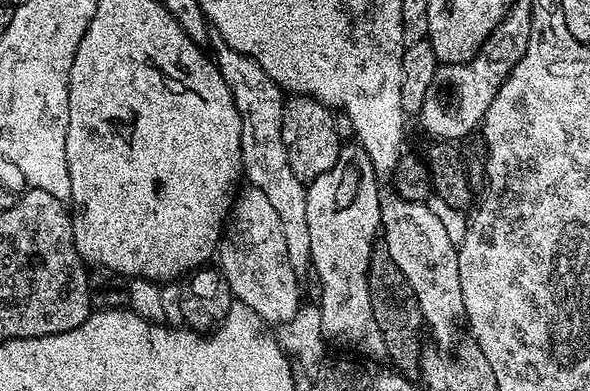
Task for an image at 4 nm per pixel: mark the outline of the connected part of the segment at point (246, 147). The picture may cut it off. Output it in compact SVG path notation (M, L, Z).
M212 32L209 45L215 51L215 65L219 77L227 82L227 90L235 102L235 114L241 121L241 157L243 175L252 187L261 189L269 197L277 217L281 217L281 233L285 233L285 249L289 249L289 261L296 269L312 266L308 214L305 211L307 188L295 176L285 153L285 141L281 141L281 121L285 92L256 59L237 53L220 37Z

